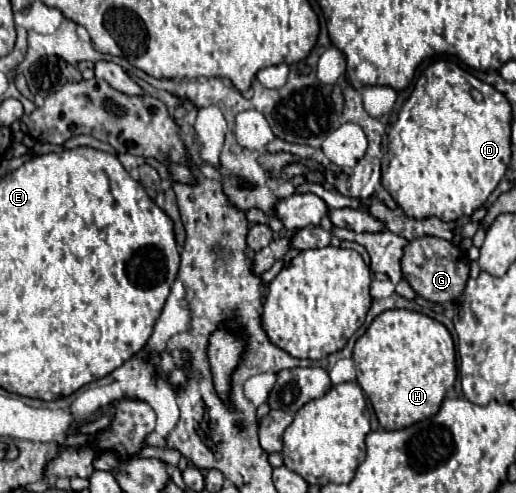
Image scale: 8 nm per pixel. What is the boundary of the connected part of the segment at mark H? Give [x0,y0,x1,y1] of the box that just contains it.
[352,309,458,431]

